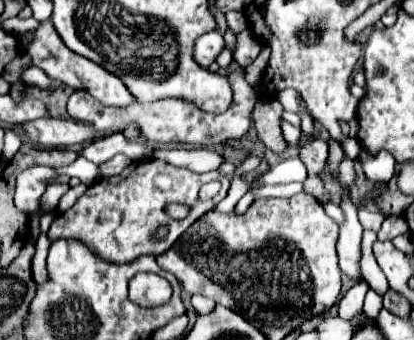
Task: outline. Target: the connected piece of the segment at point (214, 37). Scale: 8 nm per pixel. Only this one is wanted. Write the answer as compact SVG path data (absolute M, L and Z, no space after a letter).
M208 31L200 35L194 43L194 61L202 67L210 67L210 63L216 59L216 55L222 51L224 39L218 31Z

